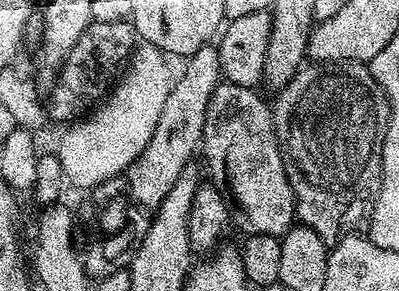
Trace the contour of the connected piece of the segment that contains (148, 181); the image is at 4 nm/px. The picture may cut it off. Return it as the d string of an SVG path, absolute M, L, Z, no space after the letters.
M214 43L201 46L192 56L186 57L183 73L167 89L165 106L161 110L161 118L157 118L157 126L145 146L145 150L137 159L128 166L125 173L127 180L127 196L131 199L131 204L122 204L115 200L103 212L103 232L107 237L103 240L103 252L109 259L115 260L122 252L130 253L136 247L137 241L149 230L151 217L161 206L165 194L173 190L179 175L188 167L194 152L200 151L203 143L203 127L205 126L205 114L209 110L209 98L213 94L215 87L221 82L221 62L219 61L219 49Z

